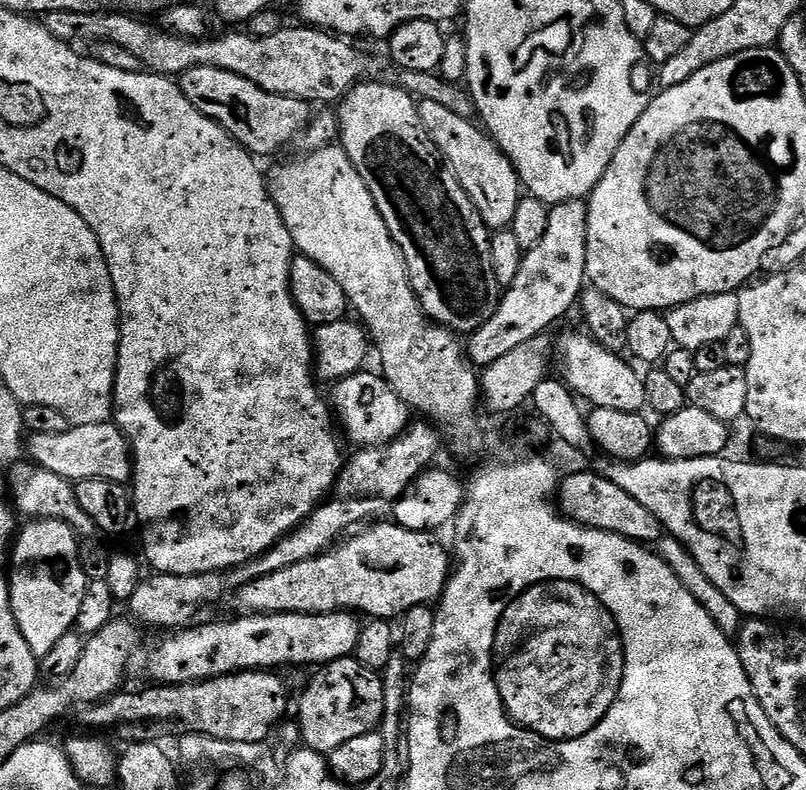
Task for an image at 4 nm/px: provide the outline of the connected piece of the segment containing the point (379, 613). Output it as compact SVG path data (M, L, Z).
M395 522L375 524L306 562L294 562L286 570L274 570L274 574L246 582L246 586L231 593L235 611L246 616L346 611L374 620L395 621L414 606L435 605L450 579L447 550L431 532L406 530Z

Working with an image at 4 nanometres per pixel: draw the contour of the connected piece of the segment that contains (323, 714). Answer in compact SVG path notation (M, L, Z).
M355 658L323 665L300 696L298 736L309 749L330 754L350 738L367 736L379 729L384 718L384 681L374 668L364 668Z

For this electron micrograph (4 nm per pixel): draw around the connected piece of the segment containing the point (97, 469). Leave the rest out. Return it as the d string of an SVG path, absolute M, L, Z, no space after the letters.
M112 422L77 424L69 426L62 434L31 433L26 440L26 452L37 468L45 468L73 482L102 478L106 482L127 485L132 479L134 453L130 441Z

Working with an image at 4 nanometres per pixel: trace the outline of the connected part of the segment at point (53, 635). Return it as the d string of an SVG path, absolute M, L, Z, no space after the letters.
M36 518L25 524L28 525L21 530L20 537L19 532L15 537L8 593L18 630L22 630L26 646L39 658L54 650L58 638L73 631L89 578L80 562L82 548L76 545L76 531L69 524L47 518Z

